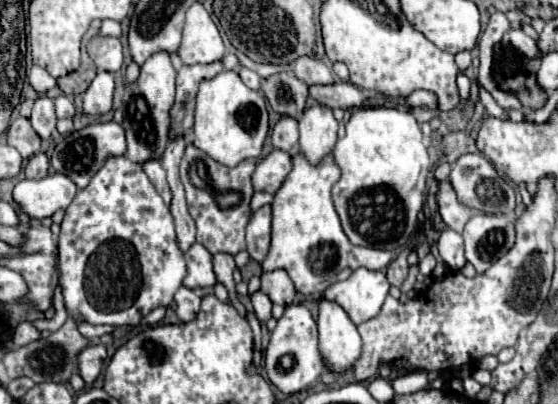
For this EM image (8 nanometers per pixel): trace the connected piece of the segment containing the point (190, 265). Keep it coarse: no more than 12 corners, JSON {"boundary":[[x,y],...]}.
{"boundary":[[201,243],[185,253],[185,287],[217,285],[211,253]]}

